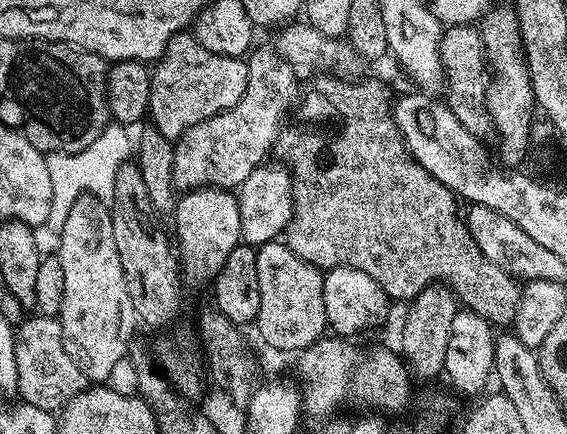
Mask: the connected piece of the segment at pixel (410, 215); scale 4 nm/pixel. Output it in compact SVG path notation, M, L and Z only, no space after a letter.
M336 77L314 79L313 91L306 93L301 107L301 115L309 124L282 130L277 138L280 162L294 178L293 220L287 228L289 248L313 267L350 267L375 277L393 301L411 301L434 285L450 287L458 300L477 299L479 317L498 328L508 328L521 304L522 284L505 268L483 257L462 212L457 212L457 196L413 159L393 120L388 89L377 79L362 83Z

